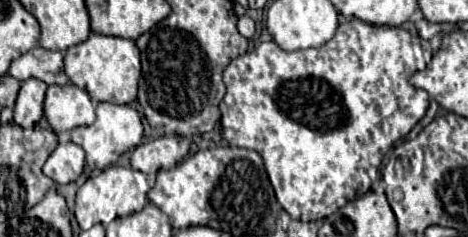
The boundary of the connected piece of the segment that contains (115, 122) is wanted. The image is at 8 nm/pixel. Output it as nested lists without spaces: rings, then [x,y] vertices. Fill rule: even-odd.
[[[107,102],[97,106],[97,120],[93,122],[93,126],[89,128],[79,126],[71,130],[71,140],[85,150],[85,162],[93,170],[95,168],[103,170],[107,166],[117,164],[119,156],[129,148],[135,148],[141,142],[141,138],[143,138],[143,124],[137,110],[131,106],[117,106]]]

